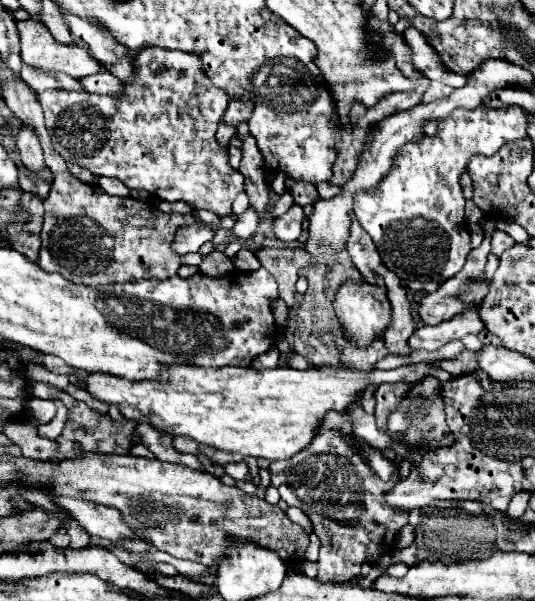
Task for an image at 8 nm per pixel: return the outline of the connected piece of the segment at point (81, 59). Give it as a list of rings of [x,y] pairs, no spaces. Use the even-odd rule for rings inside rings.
[[[26,20],[26,22],[18,22],[18,34],[20,34],[20,56],[22,62],[44,70],[44,72],[64,72],[72,78],[82,78],[82,76],[90,76],[98,72],[98,62],[90,56],[88,50],[80,48],[80,46],[64,46],[60,42],[54,40],[54,36],[50,34],[50,30],[36,20]]]

